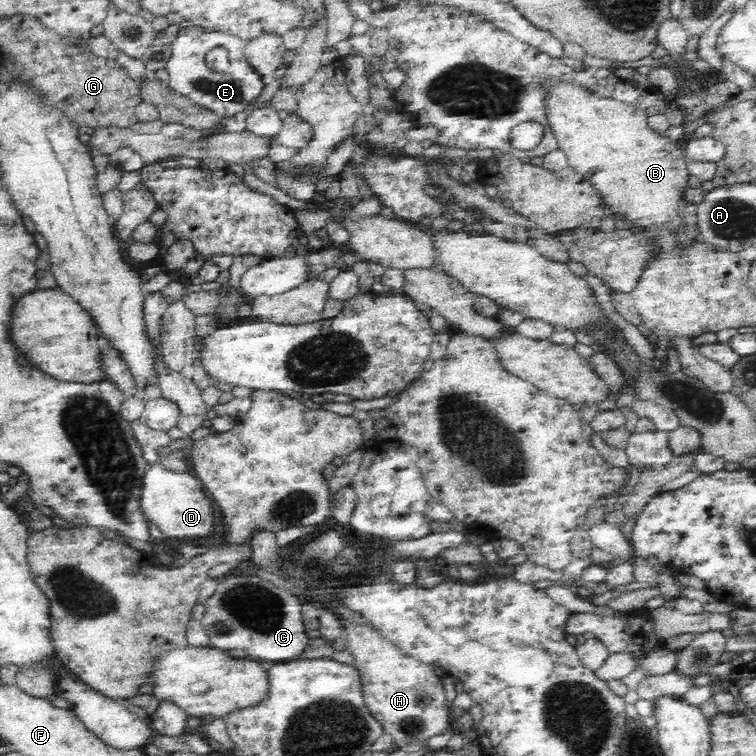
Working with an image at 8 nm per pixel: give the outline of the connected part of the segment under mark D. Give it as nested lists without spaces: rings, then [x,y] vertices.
[[[150,464],[142,475],[139,507],[146,520],[156,524],[167,538],[208,538],[216,531],[214,502],[205,496],[202,483],[196,475],[187,472],[172,472],[158,464]]]

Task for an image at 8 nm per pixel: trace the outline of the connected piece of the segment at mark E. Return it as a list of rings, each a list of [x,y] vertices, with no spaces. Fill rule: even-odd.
[[[198,26],[180,28],[178,38],[171,44],[172,54],[165,68],[170,76],[168,86],[178,94],[188,97],[194,104],[222,114],[225,118],[243,111],[264,90],[261,78],[254,73],[254,69],[245,57],[246,45],[237,36],[223,32],[204,32]],[[223,45],[228,48],[230,62],[226,70],[216,72],[206,64],[206,56],[214,48]]]

